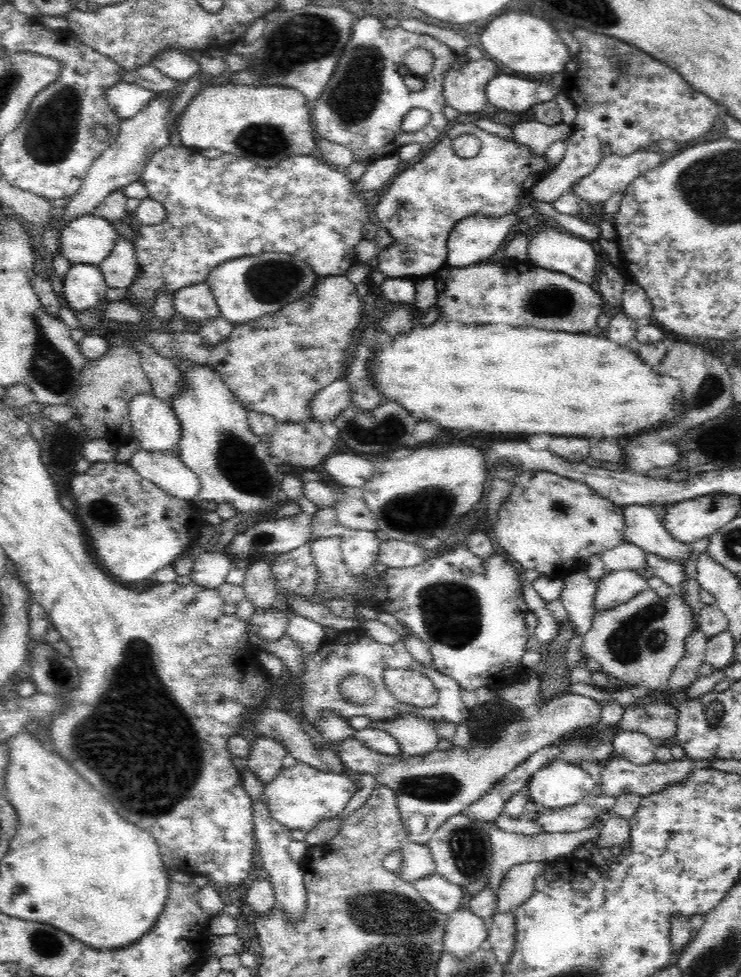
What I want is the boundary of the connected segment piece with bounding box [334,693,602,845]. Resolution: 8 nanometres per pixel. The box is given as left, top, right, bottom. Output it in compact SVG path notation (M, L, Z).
M566 693L536 707L534 716L512 716L508 722L498 724L494 732L480 732L481 739L472 739L469 751L455 746L453 751L434 750L424 756L395 757L370 750L354 736L341 740L334 749L350 770L370 773L376 777L377 784L386 785L396 793L406 841L427 845L446 820L480 800L495 782L520 766L528 756L576 728L598 724L600 712L600 701L582 694Z

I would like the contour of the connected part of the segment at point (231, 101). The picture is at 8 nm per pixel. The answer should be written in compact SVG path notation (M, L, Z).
M229 83L206 87L176 119L184 146L218 148L264 167L276 167L288 156L316 152L314 126L304 94L284 86L246 86Z

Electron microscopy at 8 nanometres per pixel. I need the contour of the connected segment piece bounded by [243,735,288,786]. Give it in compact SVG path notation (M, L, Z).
M256 736L250 754L243 763L259 778L264 786L272 782L282 769L282 760L287 755L286 745L274 737Z

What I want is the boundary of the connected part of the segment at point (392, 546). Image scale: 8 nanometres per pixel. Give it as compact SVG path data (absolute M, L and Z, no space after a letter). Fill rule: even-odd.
M390 538L380 542L380 550L376 554L376 562L389 568L420 566L428 558L428 551L419 544Z

